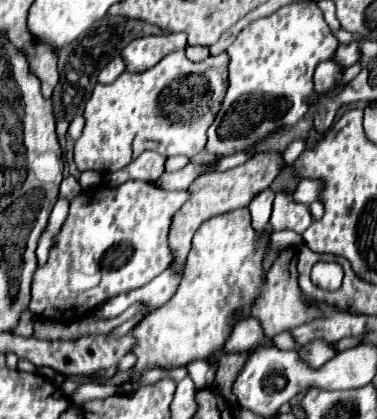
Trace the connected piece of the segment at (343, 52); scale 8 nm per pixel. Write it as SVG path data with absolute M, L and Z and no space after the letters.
M352 41L350 45L340 45L334 59L344 65L344 67L350 67L354 65L358 59L360 59L360 47L358 47L358 41Z

